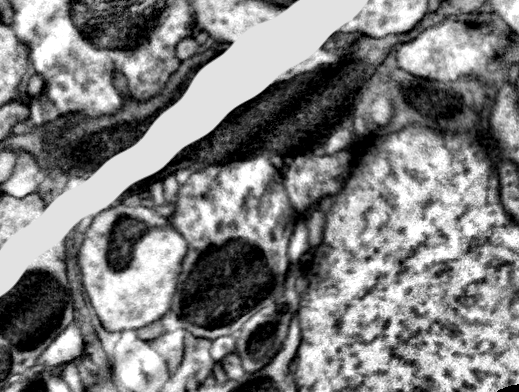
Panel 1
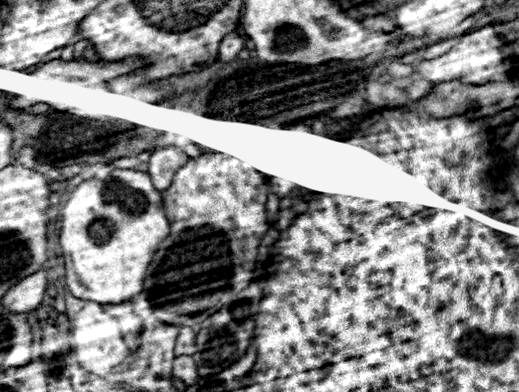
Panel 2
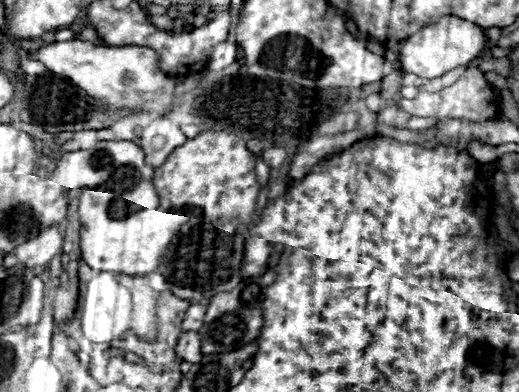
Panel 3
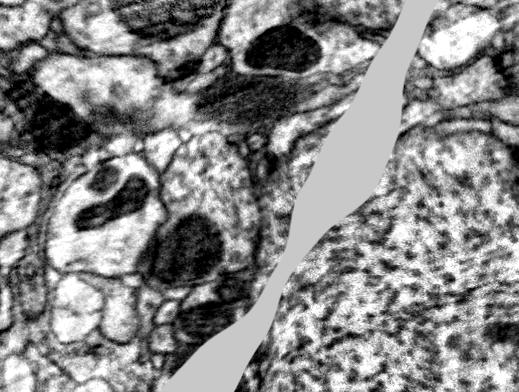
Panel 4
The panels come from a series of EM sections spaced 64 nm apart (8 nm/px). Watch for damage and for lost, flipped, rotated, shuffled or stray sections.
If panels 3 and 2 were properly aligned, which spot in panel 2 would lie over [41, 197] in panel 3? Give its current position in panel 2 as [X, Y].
[23, 232]

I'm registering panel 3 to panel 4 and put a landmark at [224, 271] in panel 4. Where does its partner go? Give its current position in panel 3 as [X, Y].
[242, 278]

